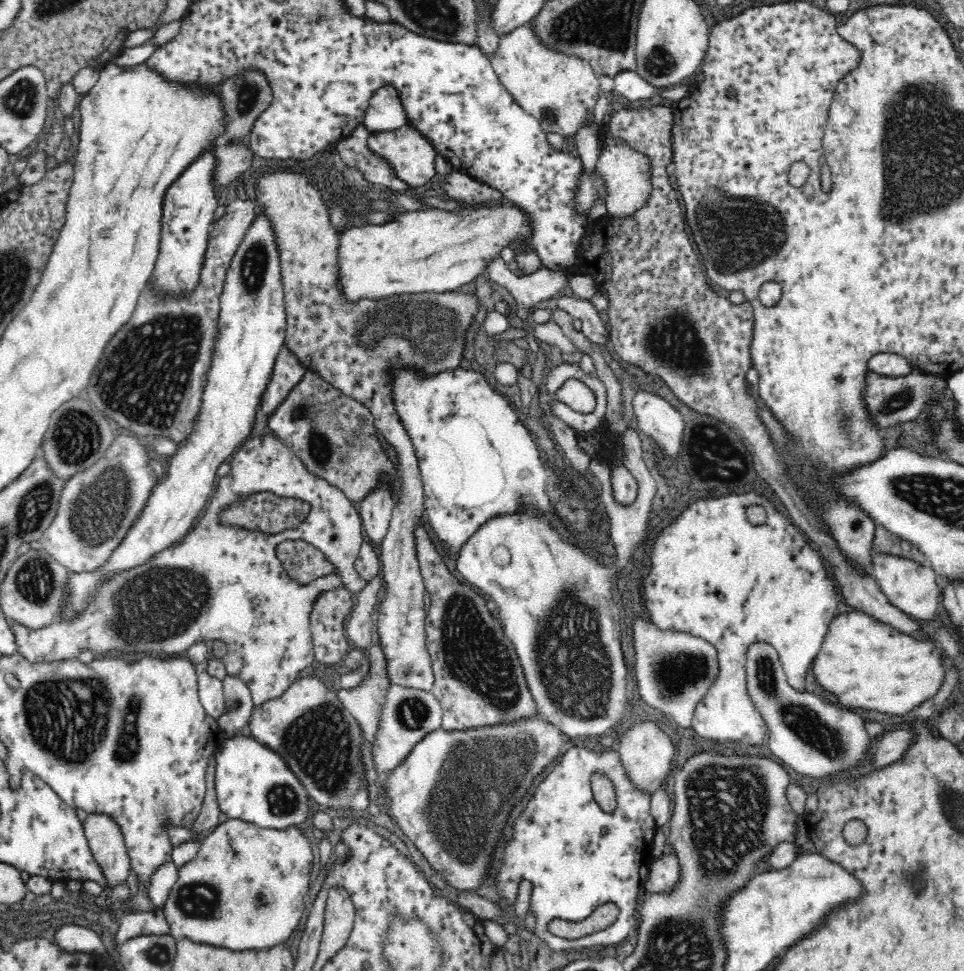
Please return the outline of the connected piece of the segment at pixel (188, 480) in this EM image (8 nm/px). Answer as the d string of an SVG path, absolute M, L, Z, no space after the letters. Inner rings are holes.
M265 210L252 220L226 277L218 326L221 340L217 342L216 364L209 373L204 416L197 432L189 439L190 442L169 457L166 475L154 482L142 510L106 560L94 570L67 572L62 582L62 595L55 608L55 620L66 625L76 624L92 612L96 604L100 604L101 594L105 593L110 582L150 564L166 549L172 549L200 517L198 514L205 509L208 496L214 493L217 468L235 453L235 448L253 428L259 392L266 386L276 356L285 346L287 315L282 267L277 227L274 226L273 215Z

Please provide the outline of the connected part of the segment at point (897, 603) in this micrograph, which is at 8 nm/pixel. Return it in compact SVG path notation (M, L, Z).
M872 552L868 556L869 569L878 588L886 595L892 606L916 619L933 619L943 602L942 581L926 563L918 563L904 557Z

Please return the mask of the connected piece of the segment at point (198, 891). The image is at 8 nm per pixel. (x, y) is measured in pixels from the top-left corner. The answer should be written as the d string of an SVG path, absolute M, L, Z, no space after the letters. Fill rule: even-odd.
M227 820L221 825L217 825L213 830L206 834L204 840L200 844L196 858L185 864L179 869L179 879L174 885L170 893L169 901L162 907L165 914L169 932L177 940L181 937L192 938L194 942L202 942L212 946L220 946L220 948L228 948L228 950L245 951L256 948L266 948L268 946L276 946L278 942L289 940L290 934L296 930L302 912L306 908L306 898L308 898L308 890L310 890L310 880L312 880L312 866L314 864L314 852L308 846L310 840L304 832L300 831L293 823L290 826L279 827L278 829L263 829L258 825L247 824L240 820Z

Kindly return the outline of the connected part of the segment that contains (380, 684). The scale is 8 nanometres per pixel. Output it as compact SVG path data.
M381 642L370 648L370 674L367 681L356 690L334 690L334 695L343 708L353 717L365 732L367 740L374 736L374 724L379 718L379 703L386 692L389 681L386 660Z

